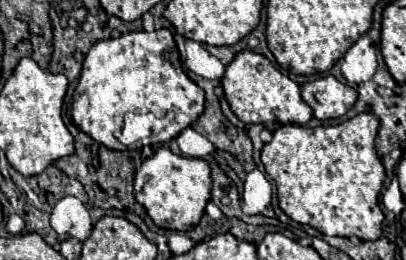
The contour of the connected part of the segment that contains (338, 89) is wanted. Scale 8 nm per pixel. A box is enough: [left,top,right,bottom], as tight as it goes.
[301,75,357,119]

